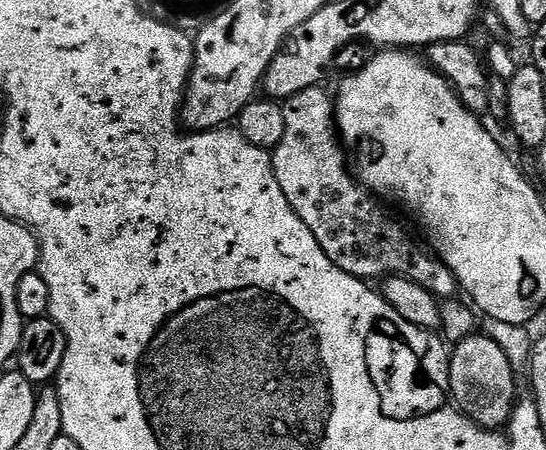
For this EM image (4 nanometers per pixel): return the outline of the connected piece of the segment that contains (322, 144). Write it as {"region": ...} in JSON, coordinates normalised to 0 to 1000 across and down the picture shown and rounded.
{"region":[[[582,189],[555,198],[555,207],[533,216],[520,231],[526,296],[518,296],[518,313],[496,338],[504,393],[511,402],[511,420],[518,420],[518,438],[526,438],[533,464],[540,464],[555,500],[562,500],[562,509],[577,518],[577,536],[584,536],[592,562],[599,562],[599,571],[606,571],[606,580],[621,589],[628,607],[643,607],[650,618],[670,624],[703,624],[729,611],[760,624],[760,633],[775,633],[775,642],[800,658],[802,667],[821,669],[832,662],[839,653],[841,631],[835,616],[815,596],[815,587],[784,556],[769,558],[756,542],[755,527],[696,460],[700,453],[661,413],[643,380],[639,391],[639,380],[632,373],[634,338],[614,271],[614,220],[592,196],[593,191]]]}

